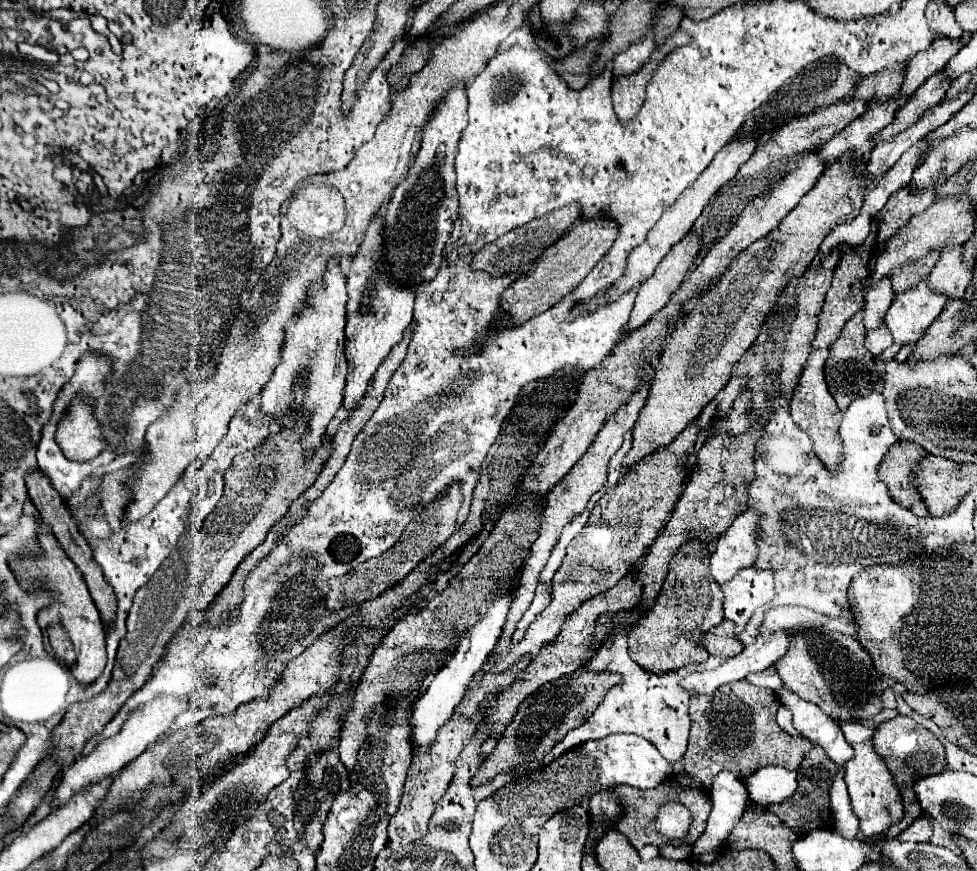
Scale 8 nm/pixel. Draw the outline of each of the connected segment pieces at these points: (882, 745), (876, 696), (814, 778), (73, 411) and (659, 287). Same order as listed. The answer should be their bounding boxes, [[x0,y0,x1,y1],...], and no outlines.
[[870,717,946,841],[776,627,884,723],[768,747,838,837],[56,401,106,461],[622,233,700,339]]

